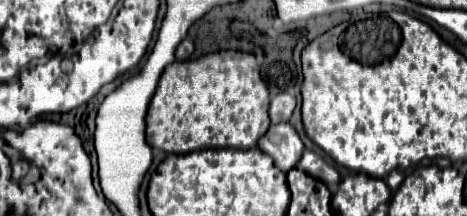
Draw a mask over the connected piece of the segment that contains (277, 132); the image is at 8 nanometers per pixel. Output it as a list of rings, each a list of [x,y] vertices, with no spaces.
[[[277,123],[271,125],[269,131],[259,139],[259,149],[273,157],[275,167],[287,173],[299,163],[299,155],[303,153],[303,141],[289,123]]]

